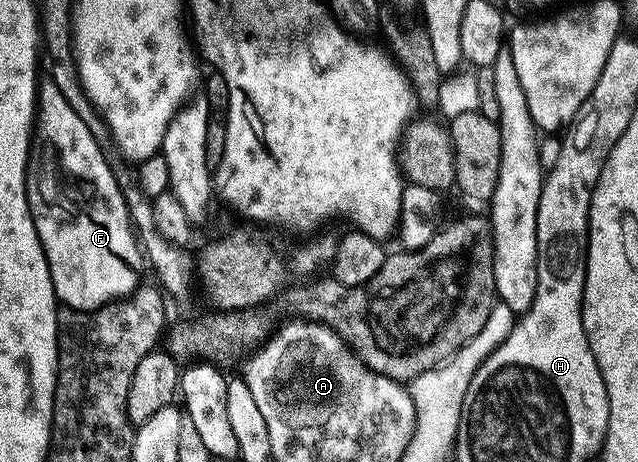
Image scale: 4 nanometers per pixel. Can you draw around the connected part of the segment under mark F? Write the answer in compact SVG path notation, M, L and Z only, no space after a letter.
M41 79L36 89L36 119L28 149L28 205L50 266L57 301L79 312L93 312L103 304L128 296L141 283L140 271L146 268L137 233L128 217L124 189L121 181L116 181L104 151L55 81Z

